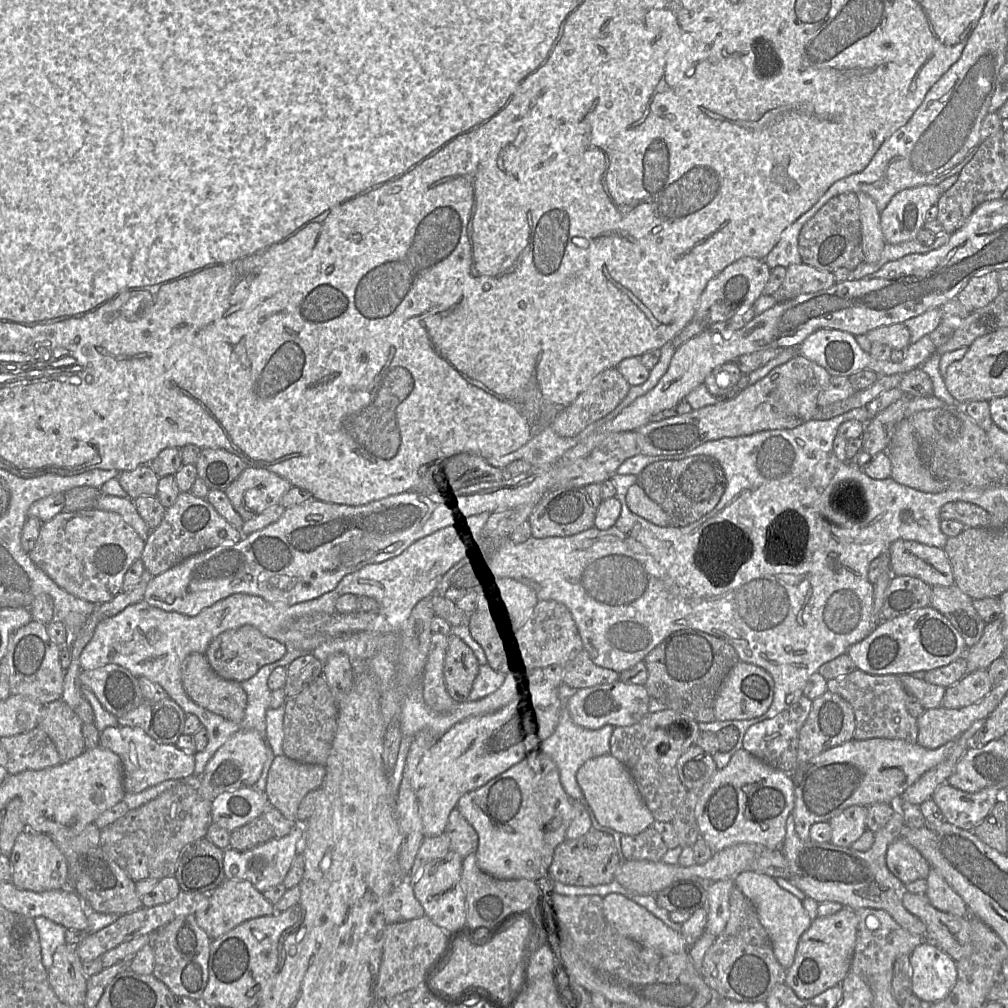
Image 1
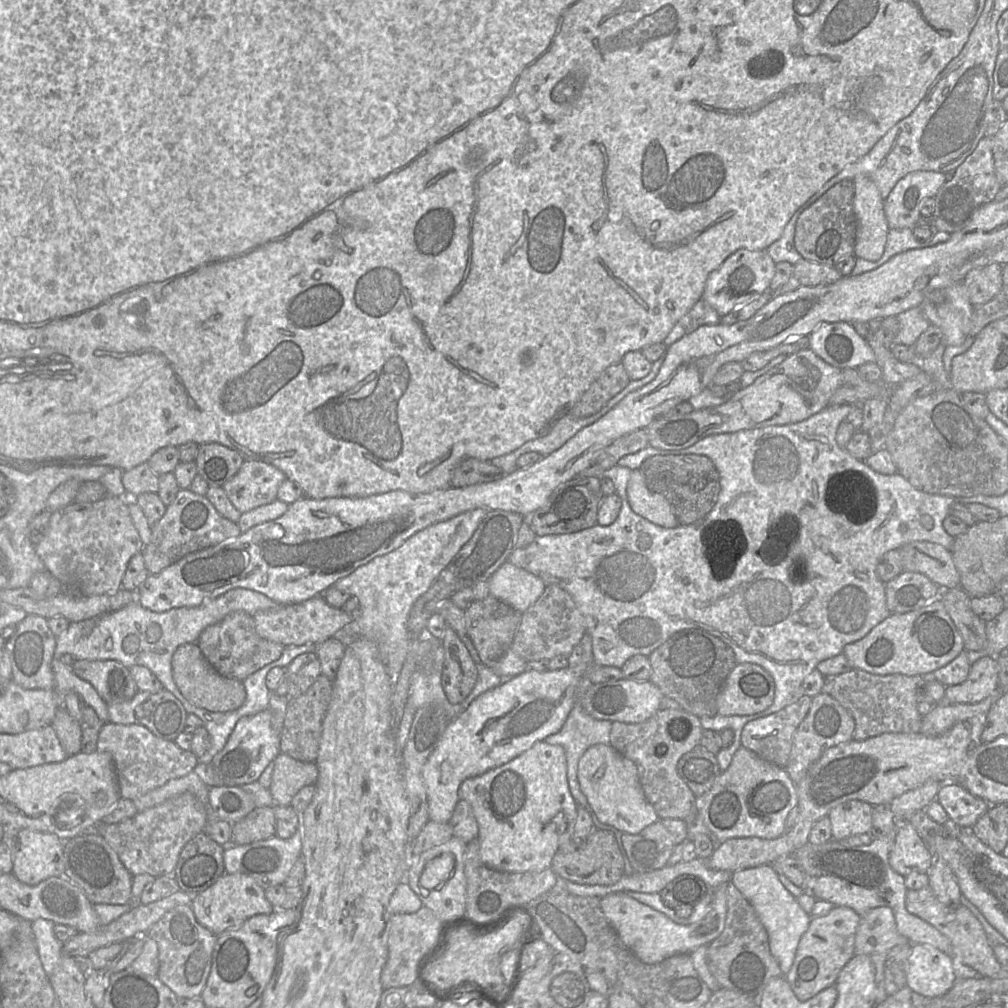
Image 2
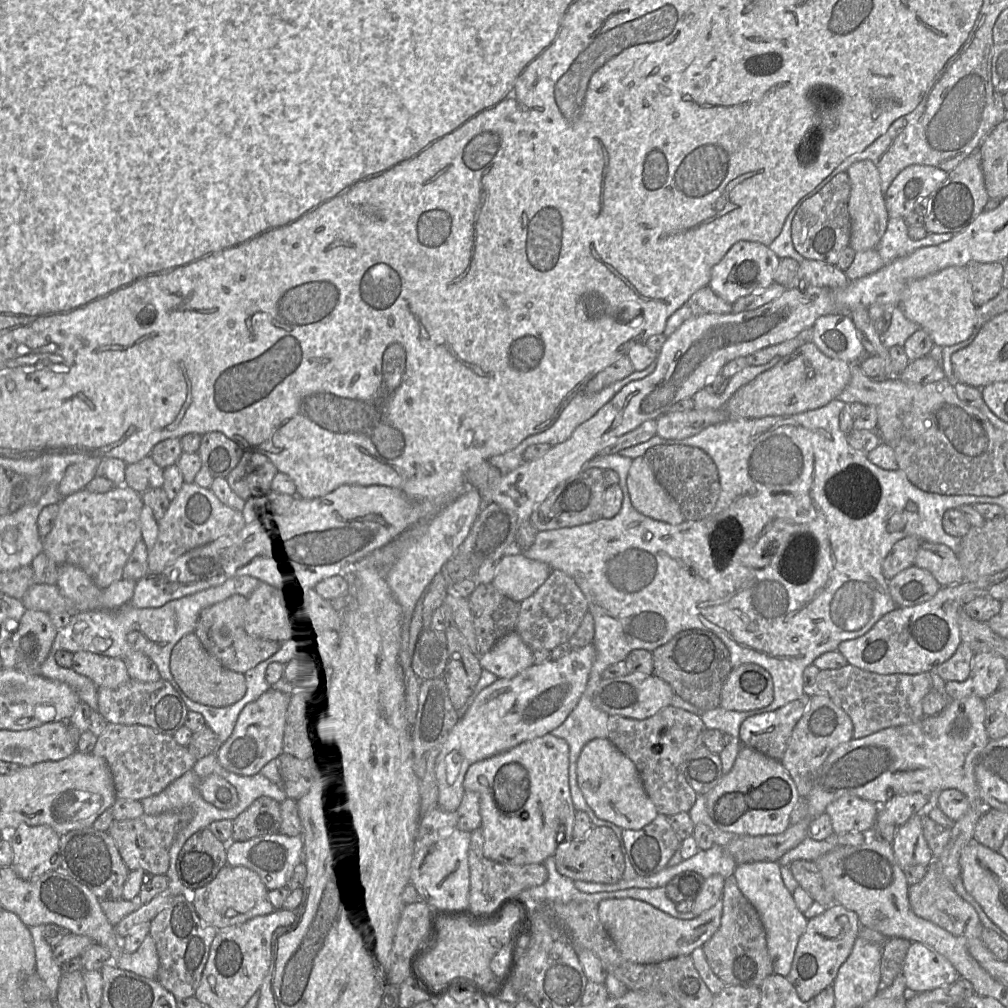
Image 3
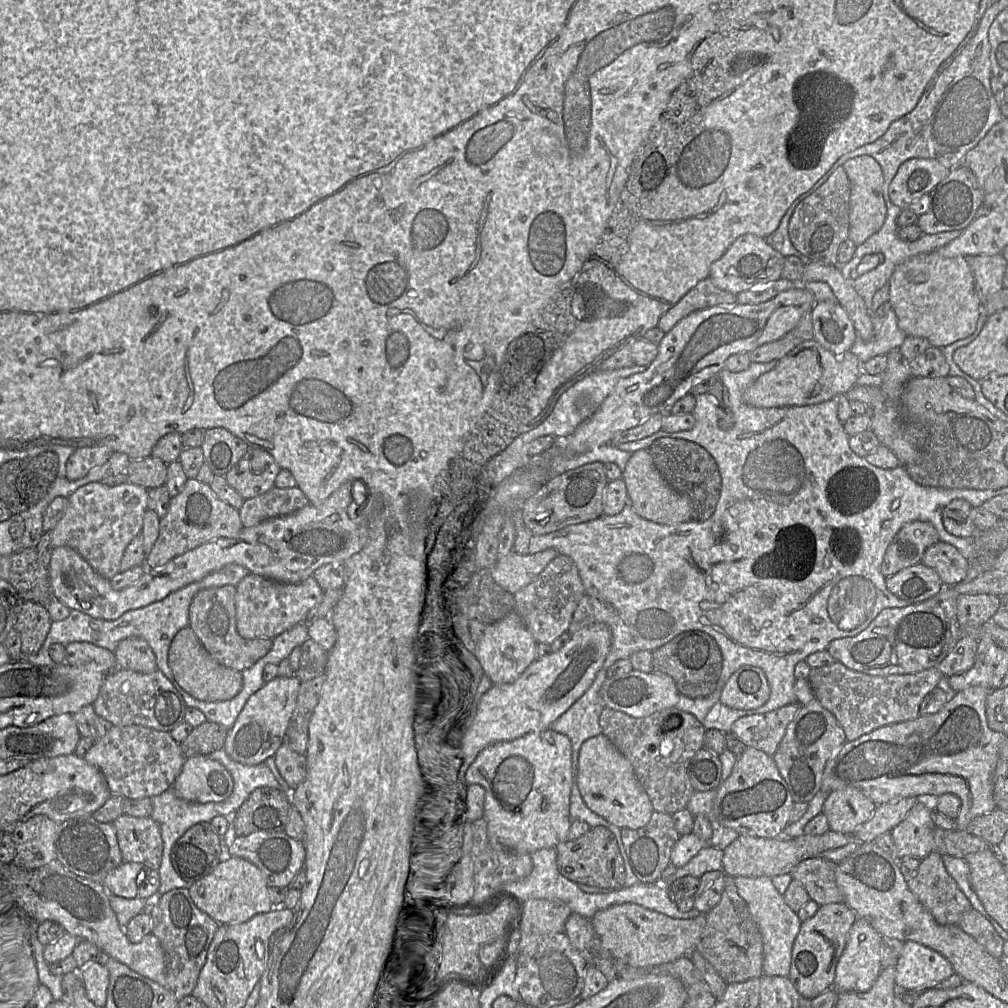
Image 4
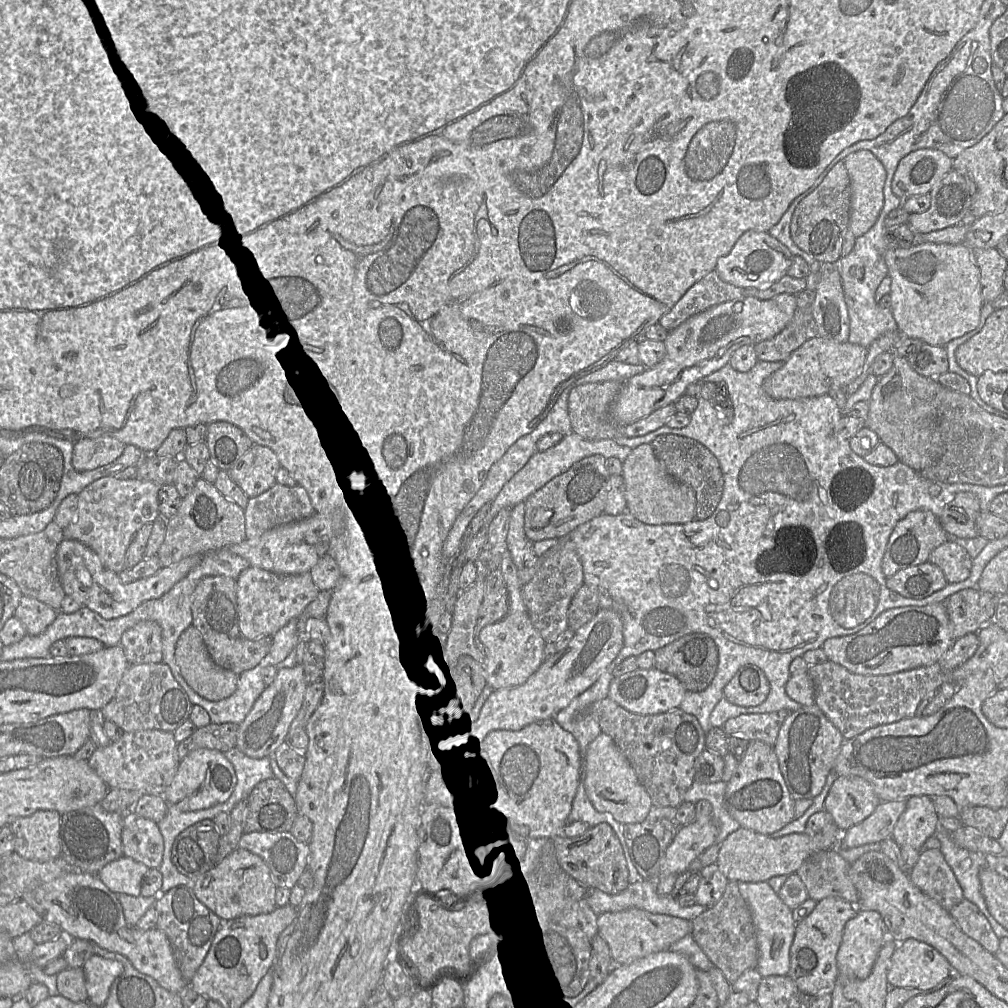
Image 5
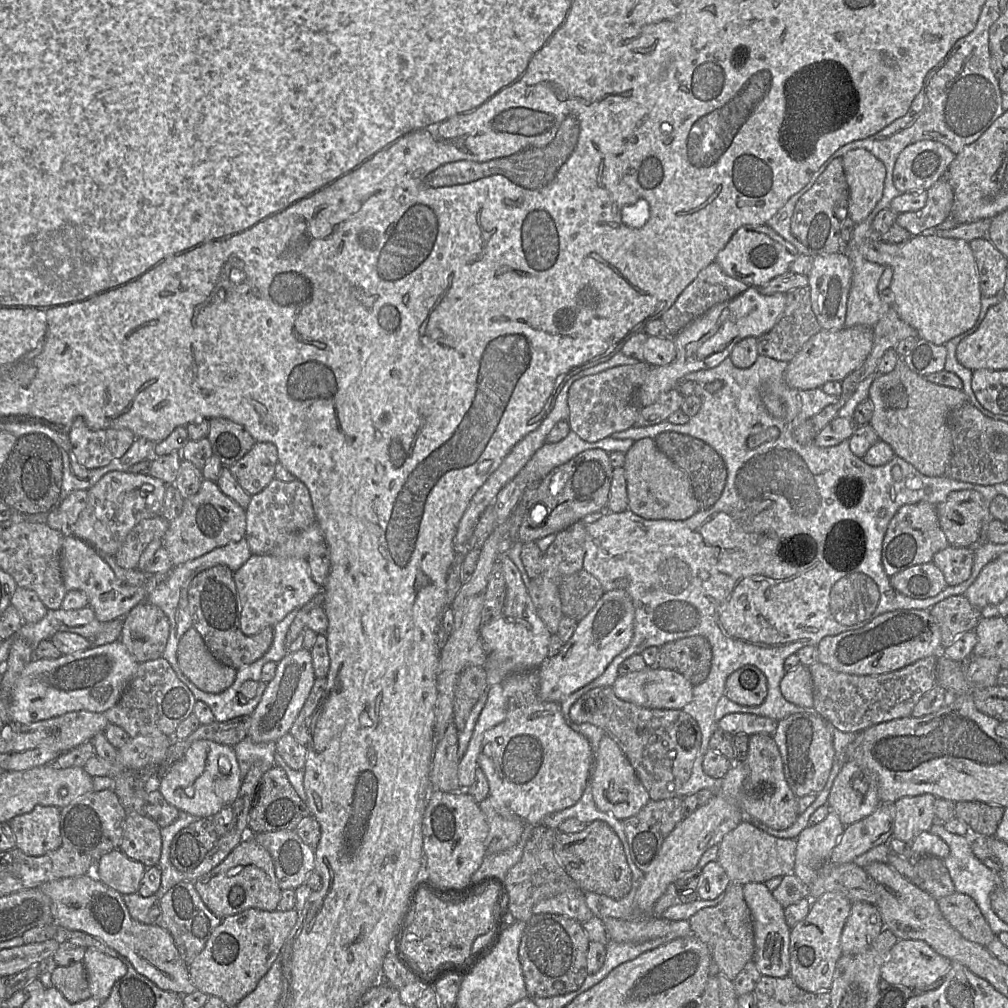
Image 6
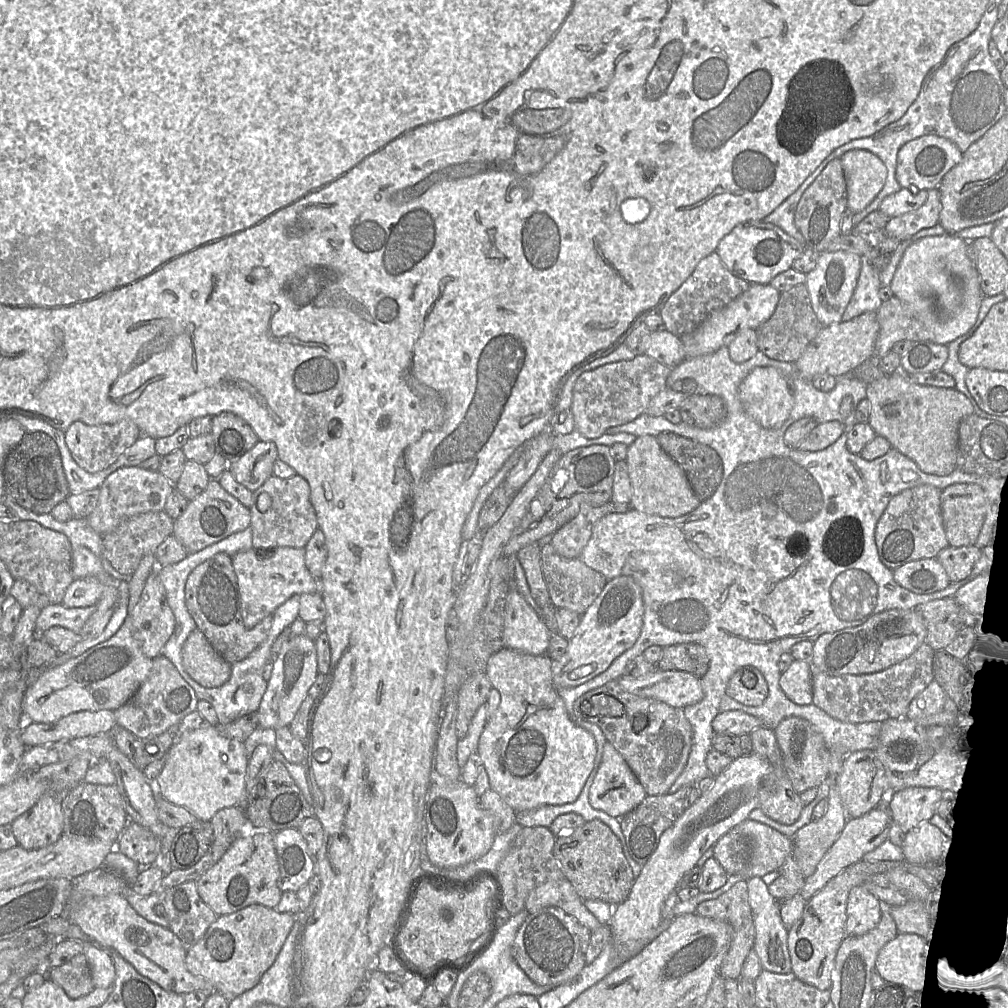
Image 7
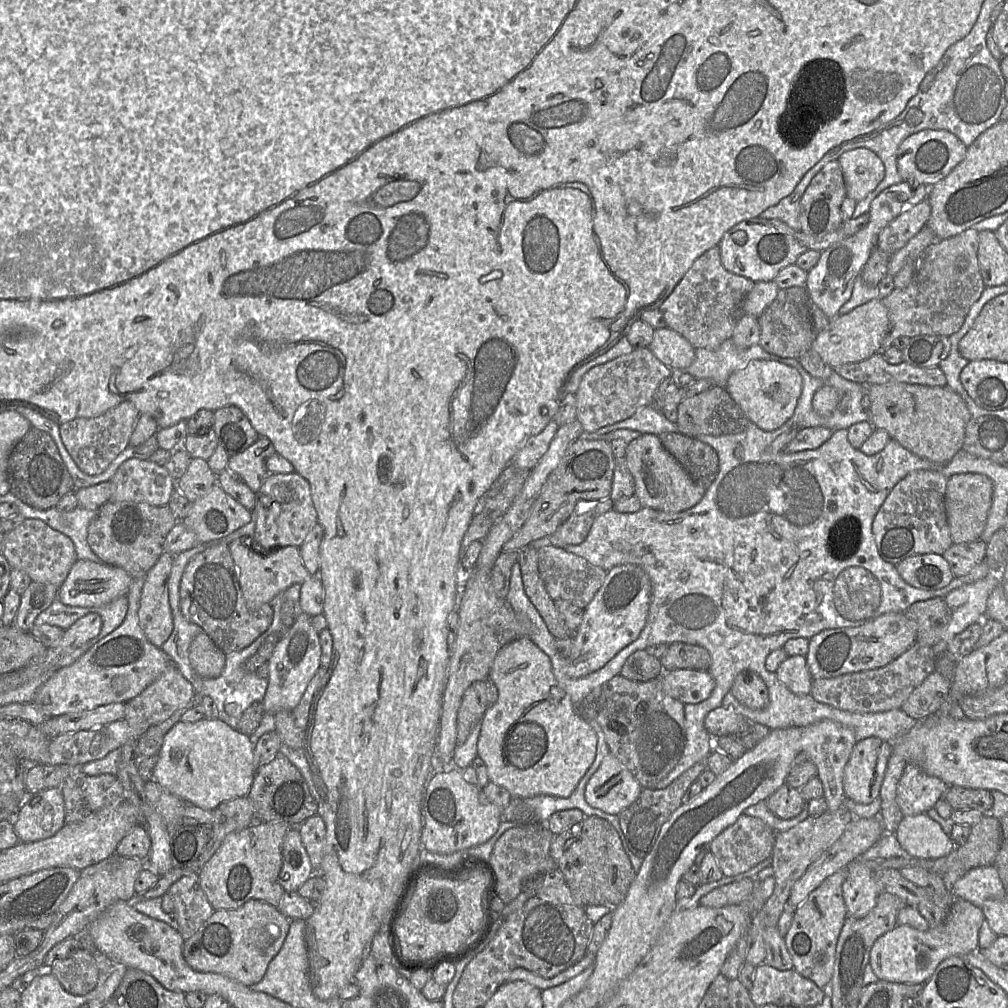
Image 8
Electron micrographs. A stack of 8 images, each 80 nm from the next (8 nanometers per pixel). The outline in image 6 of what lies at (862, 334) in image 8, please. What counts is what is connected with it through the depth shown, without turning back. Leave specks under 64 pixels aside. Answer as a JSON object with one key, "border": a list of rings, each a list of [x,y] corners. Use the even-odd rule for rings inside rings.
{"border":[[[857,325],[839,330],[821,329],[812,336],[788,362],[784,377],[788,386],[800,390],[820,388],[827,382],[841,382],[857,369],[870,354],[873,345],[873,328]]]}

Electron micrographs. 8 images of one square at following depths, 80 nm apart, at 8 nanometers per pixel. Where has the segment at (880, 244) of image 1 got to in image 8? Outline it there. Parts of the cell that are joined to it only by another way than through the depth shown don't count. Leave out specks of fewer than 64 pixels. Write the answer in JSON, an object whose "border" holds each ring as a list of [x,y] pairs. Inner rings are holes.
{"border":[[[855,148],[838,158],[844,177],[846,196],[856,202],[863,200],[885,175],[882,160],[868,148]]]}

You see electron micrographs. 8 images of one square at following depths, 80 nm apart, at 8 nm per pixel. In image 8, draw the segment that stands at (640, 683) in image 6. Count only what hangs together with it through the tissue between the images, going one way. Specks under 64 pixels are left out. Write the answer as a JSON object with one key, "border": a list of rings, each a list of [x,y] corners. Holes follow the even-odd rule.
{"border":[[[708,670],[663,671],[660,679],[664,691],[683,704],[698,704],[705,701],[715,687],[715,681]]]}

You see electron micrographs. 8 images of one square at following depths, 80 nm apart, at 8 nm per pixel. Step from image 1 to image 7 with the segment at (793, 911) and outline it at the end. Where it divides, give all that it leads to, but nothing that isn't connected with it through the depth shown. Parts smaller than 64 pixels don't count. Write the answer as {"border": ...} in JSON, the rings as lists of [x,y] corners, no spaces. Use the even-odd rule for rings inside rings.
{"border":[[[761,877],[747,880],[749,902],[754,919],[755,940],[754,950],[757,953],[762,969],[787,974],[791,972],[791,961],[787,946],[788,930],[783,924],[780,914],[780,903],[768,891],[768,886]]]}

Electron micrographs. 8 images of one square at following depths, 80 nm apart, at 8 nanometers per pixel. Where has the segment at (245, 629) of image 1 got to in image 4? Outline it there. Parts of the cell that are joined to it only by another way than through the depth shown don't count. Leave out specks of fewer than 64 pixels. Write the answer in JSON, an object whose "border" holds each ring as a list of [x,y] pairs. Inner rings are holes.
{"border":[[[225,585],[200,590],[189,609],[189,627],[206,651],[222,666],[242,672],[252,667],[269,653],[273,646],[270,638],[245,639],[236,629],[236,587]]]}

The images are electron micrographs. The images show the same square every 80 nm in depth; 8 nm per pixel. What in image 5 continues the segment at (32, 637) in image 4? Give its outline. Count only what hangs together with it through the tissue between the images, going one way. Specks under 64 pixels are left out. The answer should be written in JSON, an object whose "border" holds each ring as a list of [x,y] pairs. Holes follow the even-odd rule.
{"border":[[[22,595],[14,615],[23,624],[28,635],[37,636],[53,623],[57,612],[32,597]]]}

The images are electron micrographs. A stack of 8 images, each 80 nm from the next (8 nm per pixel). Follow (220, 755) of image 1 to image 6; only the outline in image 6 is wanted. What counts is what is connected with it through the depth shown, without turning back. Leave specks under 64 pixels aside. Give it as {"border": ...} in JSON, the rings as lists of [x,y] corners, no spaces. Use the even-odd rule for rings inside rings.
{"border":[[[300,649],[288,652],[277,663],[274,678],[267,683],[262,698],[253,711],[248,737],[255,743],[277,741],[290,729],[315,683],[315,674],[312,665],[310,650]]]}

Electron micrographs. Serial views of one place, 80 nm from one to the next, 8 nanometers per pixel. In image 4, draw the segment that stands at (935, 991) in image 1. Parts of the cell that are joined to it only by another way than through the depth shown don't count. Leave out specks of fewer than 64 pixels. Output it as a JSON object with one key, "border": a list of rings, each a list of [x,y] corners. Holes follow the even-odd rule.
{"border":[[[914,941],[904,942],[895,965],[899,990],[922,990],[953,975],[951,963],[937,951]]]}

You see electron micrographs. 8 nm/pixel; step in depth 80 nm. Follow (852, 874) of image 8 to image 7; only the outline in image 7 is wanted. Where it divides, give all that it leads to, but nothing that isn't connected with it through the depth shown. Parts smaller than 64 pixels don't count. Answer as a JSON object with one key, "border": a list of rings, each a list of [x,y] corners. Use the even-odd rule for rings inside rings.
{"border":[[[863,885],[854,886],[848,896],[846,936],[861,936],[875,928],[881,919],[881,902]]]}

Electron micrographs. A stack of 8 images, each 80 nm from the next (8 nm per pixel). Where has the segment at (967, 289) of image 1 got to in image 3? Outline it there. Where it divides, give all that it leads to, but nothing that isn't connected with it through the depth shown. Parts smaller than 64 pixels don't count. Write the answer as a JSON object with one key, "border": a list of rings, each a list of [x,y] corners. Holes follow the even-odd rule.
{"border":[[[970,262],[967,265],[972,299],[977,307],[985,304],[1001,291],[1003,270],[1002,262]]]}

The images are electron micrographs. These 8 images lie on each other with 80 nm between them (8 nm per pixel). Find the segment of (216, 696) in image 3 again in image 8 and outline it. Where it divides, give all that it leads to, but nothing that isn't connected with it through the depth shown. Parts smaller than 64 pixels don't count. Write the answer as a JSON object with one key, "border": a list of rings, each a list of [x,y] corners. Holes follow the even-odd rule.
{"border":[[[202,632],[190,644],[189,662],[200,677],[216,678],[225,666],[225,654],[205,632]]]}

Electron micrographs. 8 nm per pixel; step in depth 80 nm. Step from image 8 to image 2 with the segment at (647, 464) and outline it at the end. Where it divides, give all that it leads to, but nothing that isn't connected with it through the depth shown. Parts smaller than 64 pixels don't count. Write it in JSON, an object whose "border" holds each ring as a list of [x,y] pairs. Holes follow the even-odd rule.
{"border":[[[640,469],[631,471],[627,484],[627,498],[631,509],[650,522],[665,528],[679,525],[668,500],[648,489]]]}

